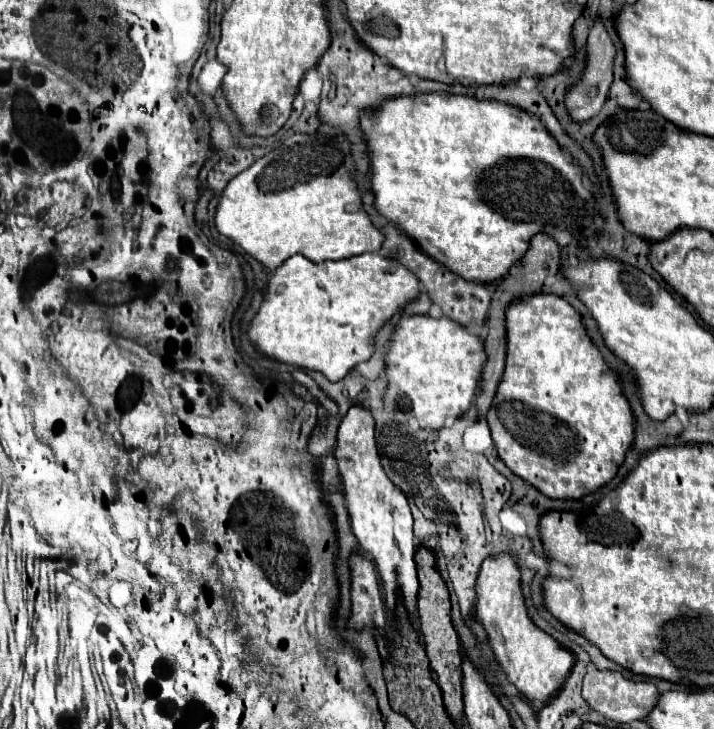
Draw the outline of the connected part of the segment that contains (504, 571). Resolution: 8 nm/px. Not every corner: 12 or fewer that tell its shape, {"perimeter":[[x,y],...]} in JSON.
{"perimeter":[[515,555],[487,557],[477,619],[507,679],[549,701],[573,653],[527,613]]}

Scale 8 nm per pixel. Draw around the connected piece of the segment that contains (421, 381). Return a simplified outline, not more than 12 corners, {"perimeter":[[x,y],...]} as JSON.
{"perimeter":[[401,317],[387,409],[441,429],[473,403],[483,341],[449,317]]}

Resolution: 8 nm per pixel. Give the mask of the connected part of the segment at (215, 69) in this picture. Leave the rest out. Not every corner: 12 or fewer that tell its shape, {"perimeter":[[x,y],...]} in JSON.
{"perimeter":[[211,59],[199,75],[207,93],[217,91],[227,67]]}

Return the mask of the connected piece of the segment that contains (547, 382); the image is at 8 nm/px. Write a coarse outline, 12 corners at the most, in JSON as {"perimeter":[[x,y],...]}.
{"perimeter":[[565,299],[507,309],[487,423],[551,499],[635,441],[619,373]]}

